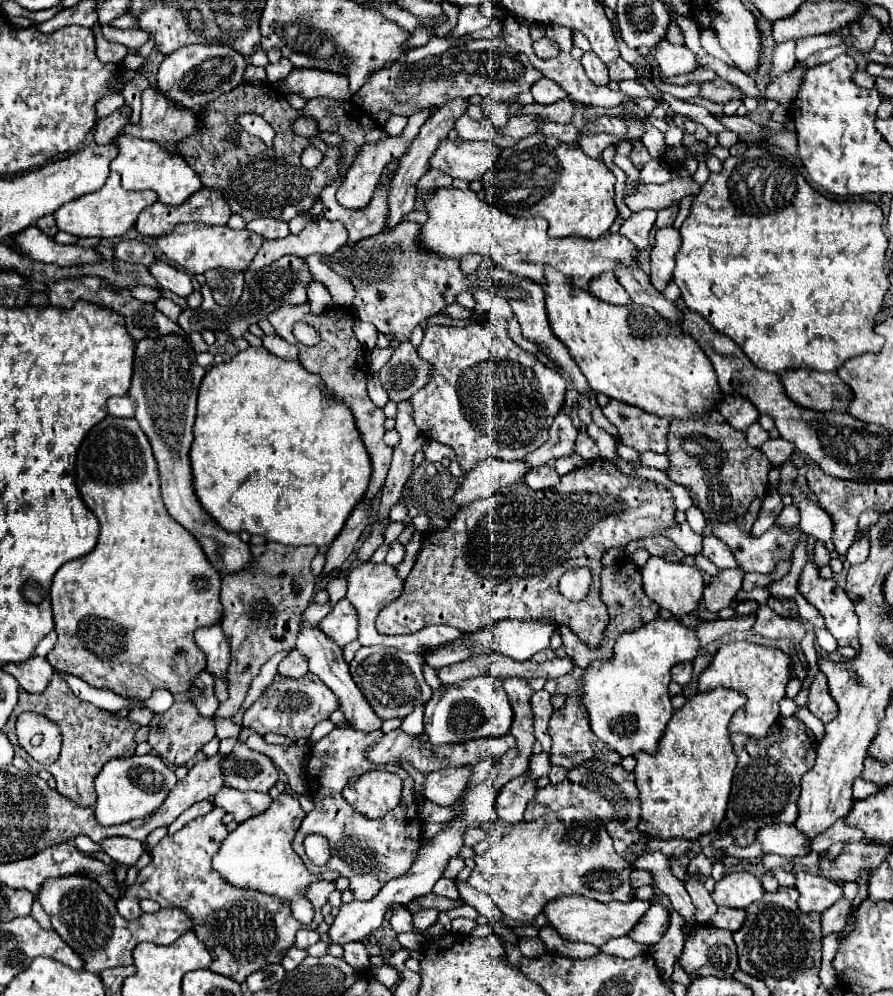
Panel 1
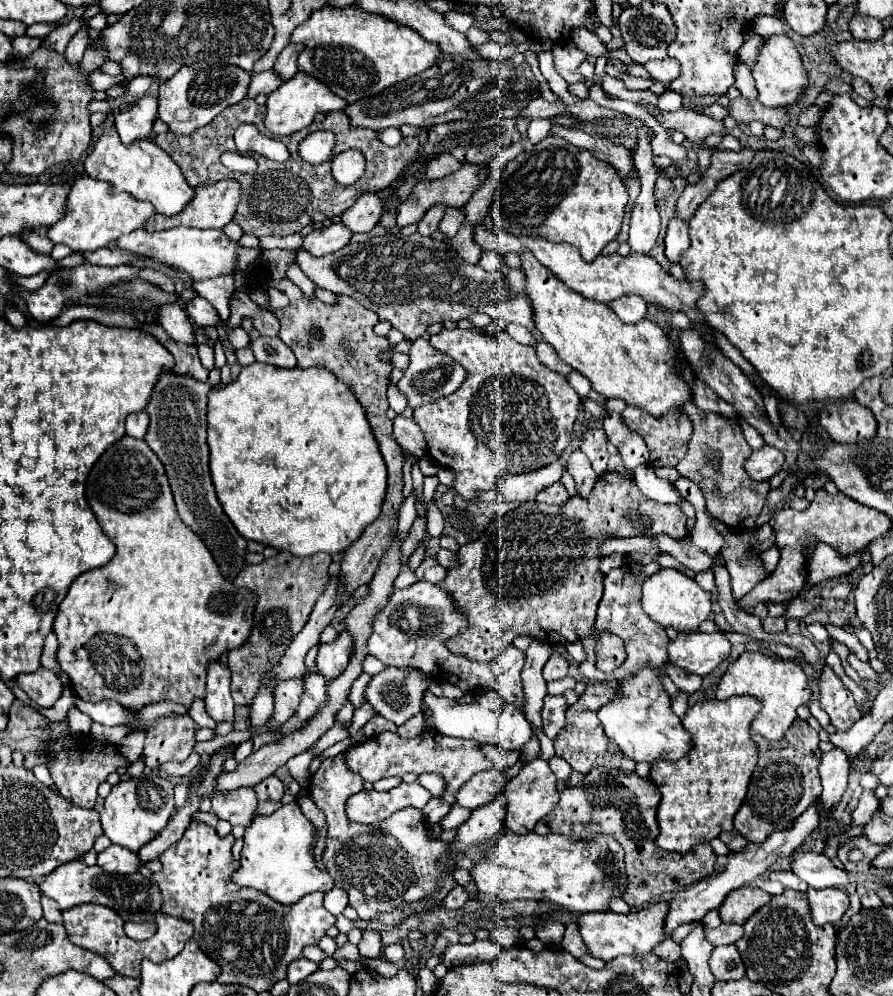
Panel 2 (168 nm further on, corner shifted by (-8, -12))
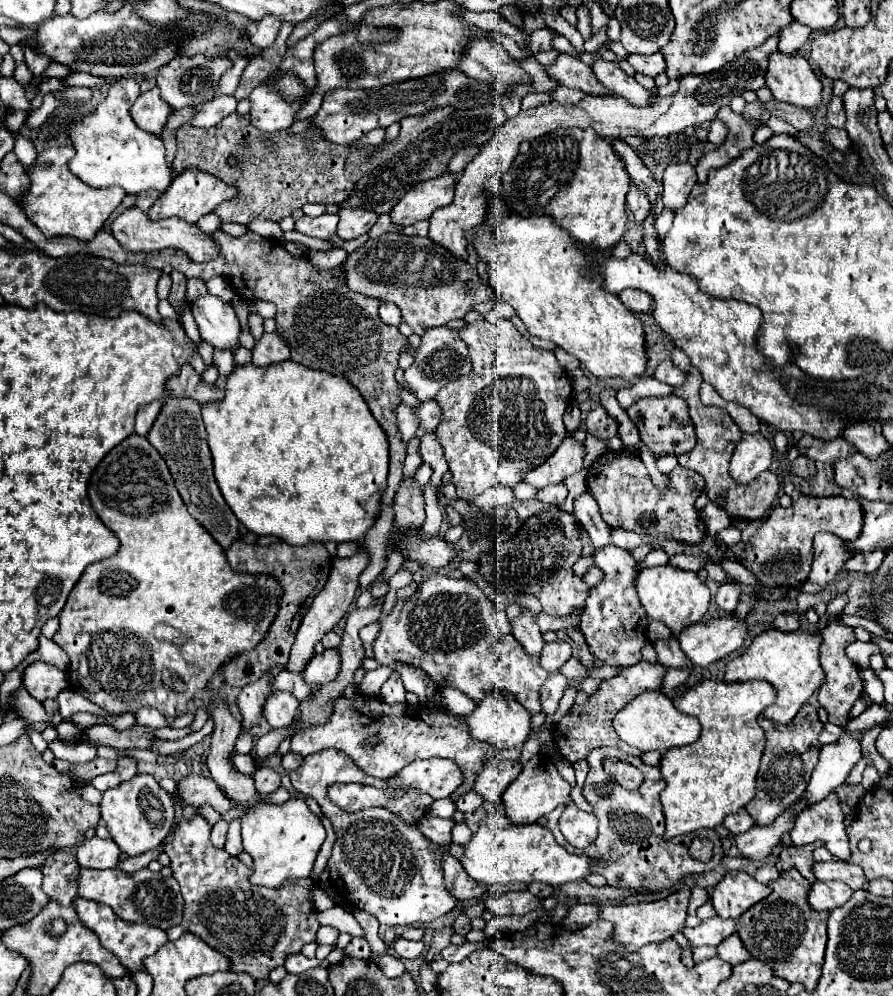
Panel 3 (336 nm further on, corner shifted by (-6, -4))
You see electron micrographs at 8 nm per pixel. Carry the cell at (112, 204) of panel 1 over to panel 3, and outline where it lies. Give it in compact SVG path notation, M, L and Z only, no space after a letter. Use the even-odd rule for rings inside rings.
M52 146L42 150L36 156L36 162L26 168L30 188L20 200L20 206L28 220L36 224L44 236L76 236L78 240L88 240L88 236L94 236L104 226L108 216L120 206L126 192L116 186L102 190L90 188L68 170L68 160L72 156L72 146Z

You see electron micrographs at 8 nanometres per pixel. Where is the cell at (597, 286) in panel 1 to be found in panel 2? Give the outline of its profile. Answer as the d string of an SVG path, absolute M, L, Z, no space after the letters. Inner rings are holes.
M622 296L622 298L616 298L608 304L620 320L624 322L640 322L644 316L646 316L646 302L640 298L640 296Z

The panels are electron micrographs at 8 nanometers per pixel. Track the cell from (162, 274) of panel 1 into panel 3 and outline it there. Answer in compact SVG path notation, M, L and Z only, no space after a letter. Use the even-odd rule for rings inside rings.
M206 294L196 298L190 306L200 334L208 344L218 350L234 350L238 346L242 326L232 304Z

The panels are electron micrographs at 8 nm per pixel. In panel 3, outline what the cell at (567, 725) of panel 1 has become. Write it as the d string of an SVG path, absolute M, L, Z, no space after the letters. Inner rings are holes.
M640 660L638 664L634 666L628 666L620 676L614 676L610 680L604 680L602 682L602 688L590 696L588 704L584 706L572 706L570 712L562 718L562 722L554 728L554 742L560 750L560 754L568 760L568 762L576 762L576 760L582 760L586 758L594 748L600 748L600 746L616 746L628 754L634 754L634 756L640 756L642 750L638 748L632 748L628 744L624 744L618 734L614 732L614 726L612 726L612 720L614 716L630 702L634 700L636 696L640 696L642 692L650 692L650 690L660 690L662 688L662 682L664 682L664 676L666 676L668 668L664 668L660 662L646 662L646 660Z

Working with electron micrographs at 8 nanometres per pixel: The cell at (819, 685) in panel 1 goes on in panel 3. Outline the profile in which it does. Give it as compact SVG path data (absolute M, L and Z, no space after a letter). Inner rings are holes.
M836 614L828 620L828 624L822 628L824 642L820 646L820 664L824 668L824 684L818 690L818 702L828 710L828 720L832 724L846 724L846 718L850 714L852 704L862 696L862 680L860 680L860 668L846 656L846 646L856 642L854 628L848 628L842 624L842 614Z

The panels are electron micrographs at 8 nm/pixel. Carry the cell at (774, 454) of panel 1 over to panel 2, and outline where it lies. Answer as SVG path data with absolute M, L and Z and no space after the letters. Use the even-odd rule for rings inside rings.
M764 446L746 460L746 472L754 480L770 480L784 466L784 454L774 446Z

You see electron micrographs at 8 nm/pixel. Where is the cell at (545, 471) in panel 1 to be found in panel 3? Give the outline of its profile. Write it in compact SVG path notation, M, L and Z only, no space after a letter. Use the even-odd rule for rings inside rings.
M562 482L554 484L554 486L546 486L538 492L538 500L544 504L552 504L552 506L562 506L566 496L568 496L568 490Z

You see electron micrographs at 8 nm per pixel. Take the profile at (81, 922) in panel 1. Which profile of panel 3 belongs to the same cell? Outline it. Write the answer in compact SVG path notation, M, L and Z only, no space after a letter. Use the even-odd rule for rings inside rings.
M76 898L74 900L74 908L78 912L78 918L98 934L100 938L100 944L104 948L108 948L110 952L114 952L120 962L128 968L128 972L134 972L134 970L143 970L143 960L146 956L152 956L162 944L168 942L166 938L166 932L160 932L160 928L152 928L148 924L134 924L134 922L126 922L126 920L120 920L112 908L108 908L106 904L96 904L94 900L84 900L84 898Z

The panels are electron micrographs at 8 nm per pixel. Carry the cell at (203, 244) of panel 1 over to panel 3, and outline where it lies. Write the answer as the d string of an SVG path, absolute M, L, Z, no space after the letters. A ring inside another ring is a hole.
M136 206L126 208L120 216L112 220L110 234L130 252L154 252L154 250L164 250L164 248L178 248L190 254L192 260L196 262L212 260L212 256L216 256L216 244L212 244L212 238L204 234L202 230L198 230L198 226L188 224L186 220L180 220L180 218L166 218L166 220L154 222L146 216L146 212L142 212Z

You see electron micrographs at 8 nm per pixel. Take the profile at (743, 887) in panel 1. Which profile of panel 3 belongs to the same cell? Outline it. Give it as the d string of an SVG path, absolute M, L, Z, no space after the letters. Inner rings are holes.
M732 870L712 890L712 906L720 918L740 918L748 908L770 894L770 886L760 884L750 874Z

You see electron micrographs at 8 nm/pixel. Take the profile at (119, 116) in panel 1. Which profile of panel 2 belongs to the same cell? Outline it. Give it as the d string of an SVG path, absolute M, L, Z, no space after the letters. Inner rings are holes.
M142 96L132 110L120 112L116 116L116 130L124 146L140 138L148 138L152 132L152 122L158 116L158 100L154 96Z

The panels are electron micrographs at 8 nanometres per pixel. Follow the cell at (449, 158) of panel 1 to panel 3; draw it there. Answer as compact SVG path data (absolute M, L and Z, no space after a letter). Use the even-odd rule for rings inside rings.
M446 172L436 180L424 180L416 188L408 190L406 196L390 210L390 218L394 224L410 226L418 220L428 220L434 210L448 206L454 198L454 174Z

